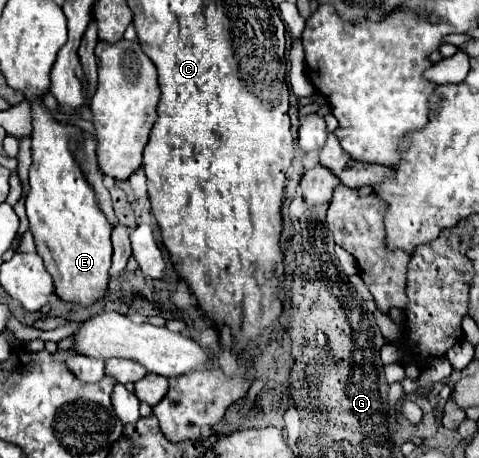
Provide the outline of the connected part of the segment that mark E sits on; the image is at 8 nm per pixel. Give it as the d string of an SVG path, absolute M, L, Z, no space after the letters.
M41 98L31 102L33 108L33 164L29 170L31 192L25 200L29 230L37 254L43 258L47 272L53 276L55 294L79 306L91 306L105 298L111 268L111 224L95 204L95 192L87 184L77 160L69 152L69 142L81 142L81 130L59 124L45 108Z

